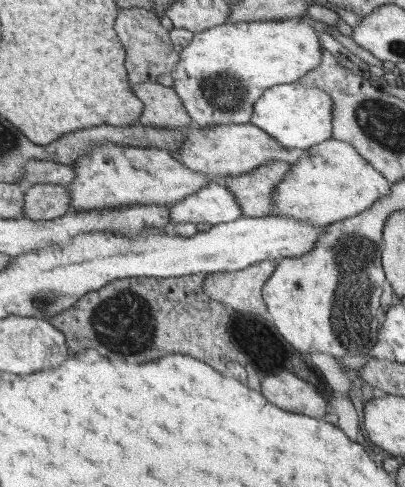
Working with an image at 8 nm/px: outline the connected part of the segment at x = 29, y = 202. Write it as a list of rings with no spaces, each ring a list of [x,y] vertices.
[[[34,184],[25,188],[26,200],[22,217],[34,221],[62,217],[71,207],[66,186],[60,184]]]

